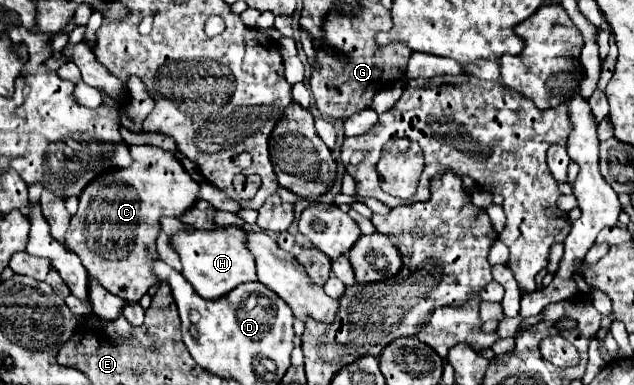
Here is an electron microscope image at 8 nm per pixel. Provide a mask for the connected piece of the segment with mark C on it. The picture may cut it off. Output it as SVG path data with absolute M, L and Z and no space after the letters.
M129 145L133 163L125 169L113 169L105 175L95 177L79 195L79 209L77 215L71 217L71 225L65 237L65 245L79 255L83 267L89 271L89 275L97 277L99 283L111 291L113 295L119 295L123 299L137 301L151 285L157 283L157 279L151 275L151 261L157 259L155 251L155 239L159 233L159 219L161 217L177 217L185 213L197 199L199 199L199 185L193 181L193 177L185 171L181 161L153 145Z

